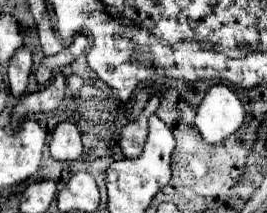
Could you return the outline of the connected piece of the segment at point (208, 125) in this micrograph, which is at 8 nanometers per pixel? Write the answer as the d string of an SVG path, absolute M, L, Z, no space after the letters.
M212 85L196 107L196 127L206 143L222 143L244 123L244 107L226 85Z

